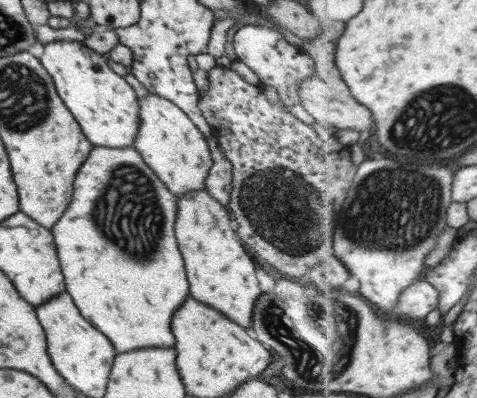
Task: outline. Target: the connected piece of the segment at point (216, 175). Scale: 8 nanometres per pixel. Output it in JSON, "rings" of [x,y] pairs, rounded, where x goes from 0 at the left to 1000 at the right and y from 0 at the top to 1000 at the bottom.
{"rings":[[[449,339],[430,347],[444,415],[436,425],[436,440],[428,455],[432,485],[440,485],[470,525],[478,530],[478,490],[482,490],[484,415],[470,394],[465,374],[457,369],[457,354]]]}

